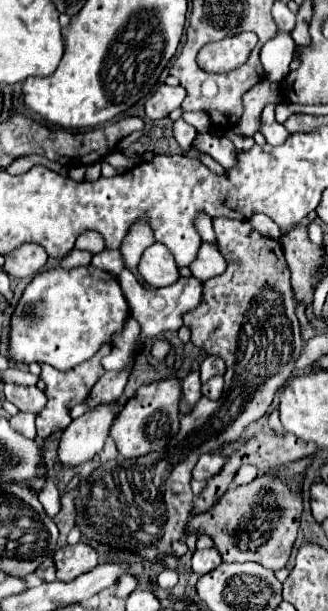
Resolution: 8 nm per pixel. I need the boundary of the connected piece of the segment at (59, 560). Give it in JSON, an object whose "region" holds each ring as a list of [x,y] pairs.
{"region":[[[87,543],[65,545],[55,555],[53,561],[57,565],[57,579],[59,581],[73,581],[79,575],[97,567],[97,551]]]}

